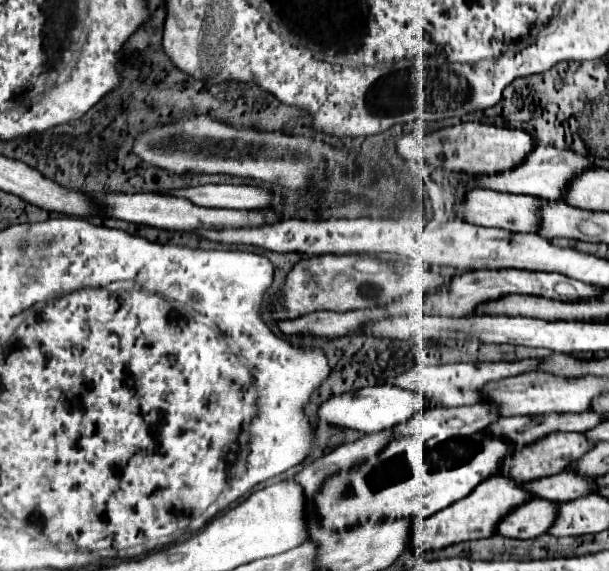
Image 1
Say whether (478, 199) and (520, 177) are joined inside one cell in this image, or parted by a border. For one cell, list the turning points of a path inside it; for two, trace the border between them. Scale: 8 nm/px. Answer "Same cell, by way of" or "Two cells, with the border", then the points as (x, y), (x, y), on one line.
Two cells, with the border (471, 188), (491, 189), (494, 191), (501, 191), (518, 195), (533, 195), (536, 197), (544, 198), (548, 201)

